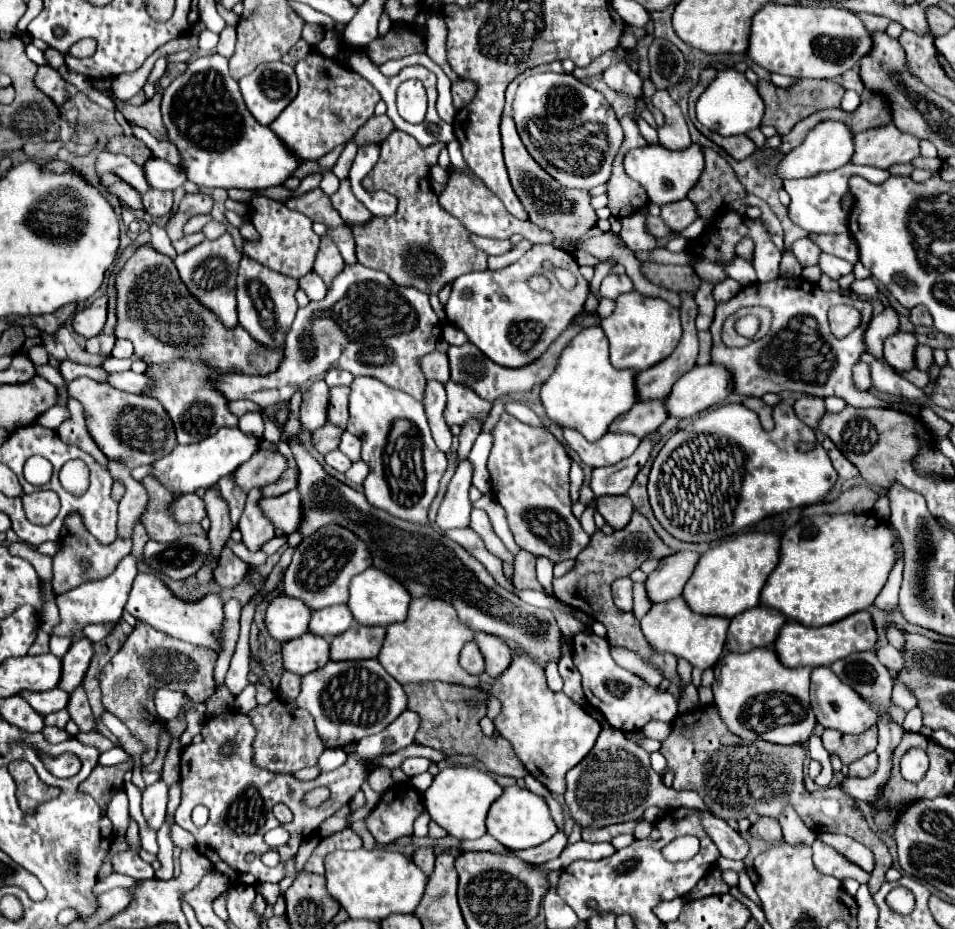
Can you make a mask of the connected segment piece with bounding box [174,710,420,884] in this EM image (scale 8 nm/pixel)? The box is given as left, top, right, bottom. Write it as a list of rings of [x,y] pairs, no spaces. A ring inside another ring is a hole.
[[[406,710],[406,712],[404,712],[398,720],[394,720],[382,734],[366,736],[364,740],[360,740],[356,752],[358,752],[358,756],[360,756],[362,760],[348,758],[348,762],[346,762],[344,766],[340,766],[340,768],[336,768],[336,770],[332,770],[332,772],[322,772],[322,774],[320,774],[318,778],[314,778],[314,780],[298,780],[298,778],[294,778],[294,774],[276,774],[276,772],[264,770],[264,768],[260,768],[260,766],[254,764],[252,740],[254,740],[254,736],[256,736],[256,728],[252,726],[252,722],[250,722],[250,718],[248,718],[246,714],[242,714],[242,712],[226,712],[226,714],[220,714],[220,716],[212,716],[212,718],[208,718],[208,722],[204,724],[202,742],[192,742],[190,746],[184,748],[184,752],[182,752],[182,756],[180,756],[182,802],[180,802],[180,806],[176,808],[176,812],[174,812],[174,820],[176,820],[178,826],[182,826],[182,828],[186,828],[186,830],[190,830],[190,832],[194,834],[198,852],[204,854],[204,856],[214,864],[214,868],[216,868],[218,872],[226,874],[232,882],[238,882],[238,884],[280,882],[280,880],[286,876],[284,866],[286,866],[286,862],[288,862],[290,858],[296,856],[296,850],[298,850],[300,842],[306,840],[310,834],[314,834],[314,832],[318,830],[318,826],[320,826],[326,818],[330,818],[334,812],[338,812],[342,806],[346,806],[346,804],[354,798],[354,794],[360,790],[362,780],[364,780],[364,770],[362,770],[362,766],[366,766],[366,764],[368,764],[368,766],[376,766],[378,756],[388,754],[388,752],[392,752],[392,750],[400,750],[400,748],[412,744],[412,742],[414,742],[414,734],[416,734],[416,730],[418,730],[418,724],[420,724],[420,718],[416,718],[414,712],[408,712],[408,710]],[[224,740],[236,740],[236,744],[238,744],[236,756],[232,756],[232,760],[220,760],[220,756],[216,756],[216,748],[220,748],[220,744],[224,744]],[[318,786],[327,787],[331,791],[330,798],[316,808],[304,806],[304,794],[310,792],[310,790],[314,790],[314,788],[318,788]],[[280,802],[286,804],[286,806],[292,810],[294,822],[292,822],[292,824],[286,824],[286,830],[288,830],[288,834],[290,834],[288,844],[276,850],[276,852],[282,856],[282,862],[280,862],[276,868],[268,868],[268,866],[264,866],[264,864],[260,862],[260,856],[262,856],[264,852],[268,852],[268,846],[264,844],[264,834],[266,834],[268,830],[276,828],[276,826],[282,826],[282,824],[274,818],[274,814],[272,814],[274,804],[280,804]],[[196,804],[204,804],[204,806],[210,810],[210,820],[208,820],[208,824],[202,826],[202,828],[196,828],[196,826],[192,824],[192,820],[190,820],[190,812],[192,812],[192,808],[194,808]],[[248,852],[256,854],[256,858],[254,858],[252,862],[246,860],[246,854],[248,854]]]

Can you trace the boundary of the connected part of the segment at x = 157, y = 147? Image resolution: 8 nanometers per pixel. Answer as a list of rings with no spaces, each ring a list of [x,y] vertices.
[[[130,125],[134,136],[142,140],[144,144],[154,153],[154,156],[162,158],[172,165],[180,166],[181,156],[177,148],[168,141],[160,142],[156,140],[146,129],[137,126]]]

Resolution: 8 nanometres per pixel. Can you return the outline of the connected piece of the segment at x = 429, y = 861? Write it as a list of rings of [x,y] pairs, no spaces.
[[[418,848],[418,850],[414,850],[414,854],[412,854],[412,860],[420,866],[420,868],[424,868],[424,872],[428,872],[428,874],[432,874],[432,868],[434,868],[434,850],[432,848]]]

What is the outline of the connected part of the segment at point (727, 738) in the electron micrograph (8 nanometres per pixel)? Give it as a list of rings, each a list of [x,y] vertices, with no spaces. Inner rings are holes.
[[[714,704],[700,706],[694,712],[678,714],[672,722],[670,736],[662,742],[660,748],[662,756],[666,758],[668,770],[674,772],[674,790],[694,790],[704,796],[704,802],[718,818],[746,818],[748,814],[762,814],[762,816],[780,816],[784,804],[792,804],[804,824],[820,834],[820,832],[840,832],[846,834],[866,848],[874,852],[876,868],[870,874],[868,888],[872,894],[880,890],[886,882],[884,874],[892,866],[892,856],[886,844],[872,832],[864,814],[860,812],[856,800],[842,790],[842,786],[820,790],[810,794],[802,782],[802,765],[807,756],[807,750],[802,744],[794,746],[778,746],[764,740],[740,740],[732,734],[726,724],[722,722],[718,708]],[[754,778],[768,778],[768,780],[754,780]],[[764,808],[772,808],[772,812],[764,812]]]

